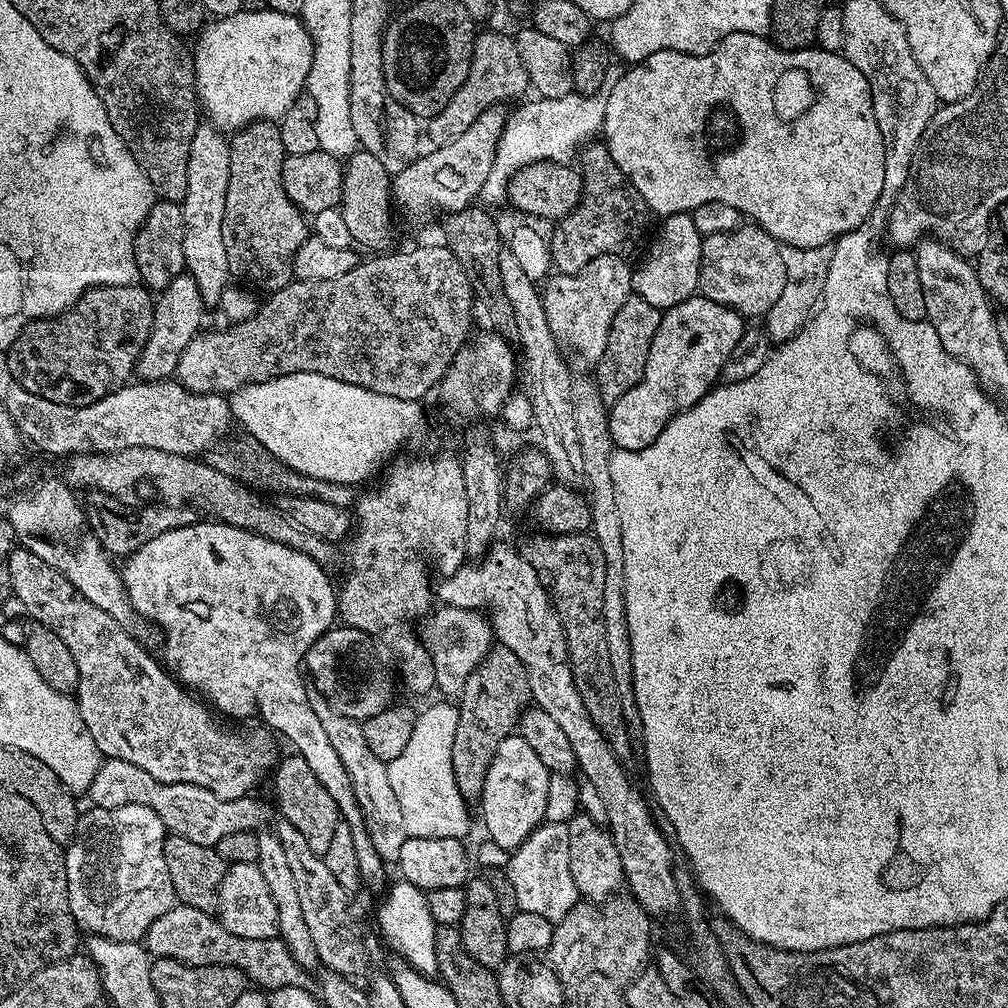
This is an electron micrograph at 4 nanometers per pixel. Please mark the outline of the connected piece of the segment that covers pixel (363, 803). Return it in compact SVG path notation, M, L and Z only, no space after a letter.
M316 694L311 697L310 703L314 706L314 714L318 714L318 722L326 729L338 758L342 758L342 766L346 766L346 774L354 786L354 798L360 807L364 819L364 829L370 834L370 842L374 842L374 850L385 862L395 862L398 854L402 854L402 842L408 840L406 825L402 822L402 806L398 806L398 798L394 790L390 790L388 765L370 750L366 743L363 723L351 720L340 711L339 707L328 705L329 697Z

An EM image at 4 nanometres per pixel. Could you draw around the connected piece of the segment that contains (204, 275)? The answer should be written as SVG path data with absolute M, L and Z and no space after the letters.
M197 127L190 142L190 162L186 166L184 210L184 267L198 282L205 305L219 305L222 292L230 284L226 245L222 242L222 218L226 214L226 186L230 186L229 137L219 128Z

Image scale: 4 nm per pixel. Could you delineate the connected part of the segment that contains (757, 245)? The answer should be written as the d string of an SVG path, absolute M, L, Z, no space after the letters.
M751 222L726 234L714 234L702 239L699 291L706 298L727 308L733 308L745 318L763 317L778 302L782 286L786 286L786 266L782 262L781 243L766 230Z

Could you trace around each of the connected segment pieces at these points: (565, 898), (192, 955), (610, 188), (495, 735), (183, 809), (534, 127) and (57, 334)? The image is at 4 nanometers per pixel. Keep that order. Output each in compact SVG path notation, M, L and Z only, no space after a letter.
M545 821L509 855L506 867L520 911L539 914L553 924L579 903L580 895L570 873L570 832L567 823Z
M177 903L162 918L148 927L146 947L153 957L177 960L194 966L230 966L236 968L257 989L271 990L284 986L303 985L305 969L294 962L290 950L286 950L279 938L238 938L220 924L213 913L194 910L188 904Z
M589 143L579 153L579 160L578 169L584 179L581 200L572 213L555 221L552 236L550 232L552 266L562 276L578 274L587 264L594 262L594 258L628 254L643 238L650 219L646 202L624 177L622 170L618 170L604 143Z
M493 650L476 667L458 697L458 730L452 739L454 780L465 802L479 801L494 754L506 737L517 731L520 715L532 704L530 682L518 657L507 650Z
M101 759L98 774L94 774L94 782L90 782L86 796L87 799L92 799L91 803L97 808L150 806L150 810L154 810L154 814L158 814L158 818L162 818L165 829L171 835L190 838L190 842L198 842L198 846L206 846L207 848L215 848L218 842L222 842L222 838L226 838L226 834L238 834L259 829L261 827L259 824L264 820L263 806L258 801L252 800L256 798L251 795L243 796L237 800L227 800L226 798L218 798L218 794L214 794L202 786L158 782L151 774L146 774L146 770L141 770L139 766L134 766L134 762L126 762L125 760Z
M573 92L562 98L532 98L513 116L511 113L504 125L504 133L496 144L494 166L490 170L490 178L486 178L484 183L483 199L503 201L508 194L510 178L526 166L544 161L568 164L589 143L590 136L601 131L607 101L607 95L602 92L594 95Z
M139 283L88 288L66 311L56 316L45 316L42 320L31 320L15 342L7 345L10 374L14 374L27 392L38 394L38 398L46 398L62 406L90 406L133 379L136 360L146 346L146 338L150 338L154 322L153 303L153 293Z

